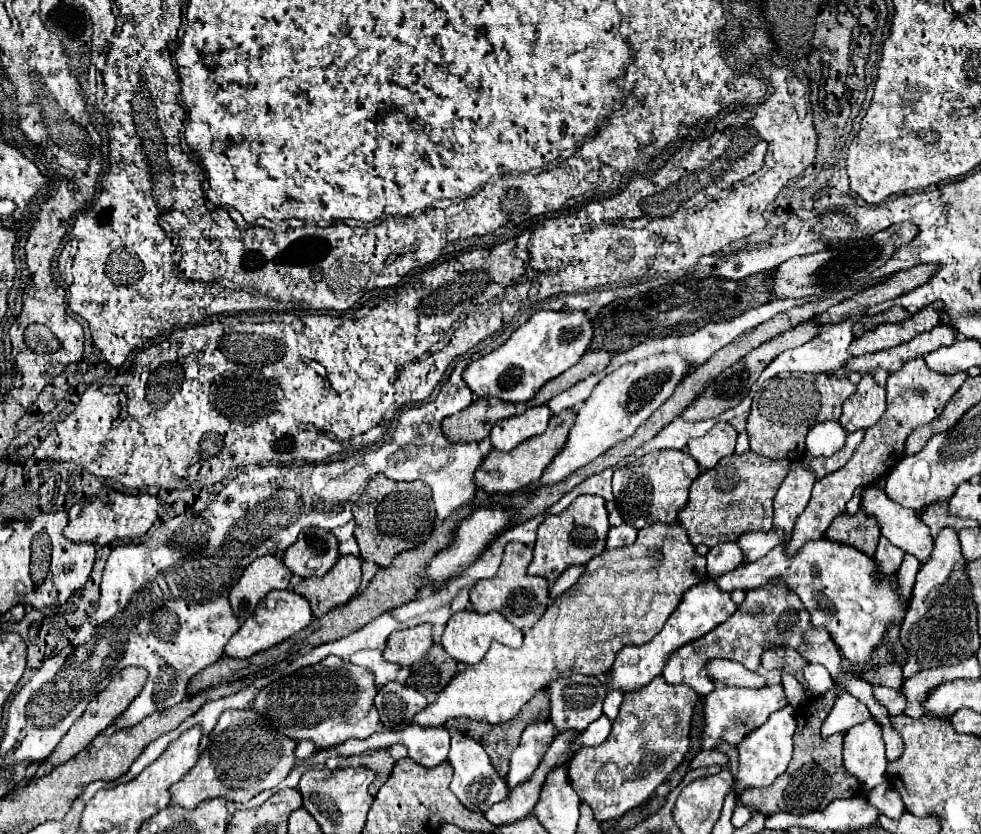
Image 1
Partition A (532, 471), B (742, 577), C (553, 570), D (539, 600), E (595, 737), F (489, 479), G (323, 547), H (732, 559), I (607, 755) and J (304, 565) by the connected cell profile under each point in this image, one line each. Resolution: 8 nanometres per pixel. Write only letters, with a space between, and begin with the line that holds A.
A F
B
C
D
E
G J
H
I

